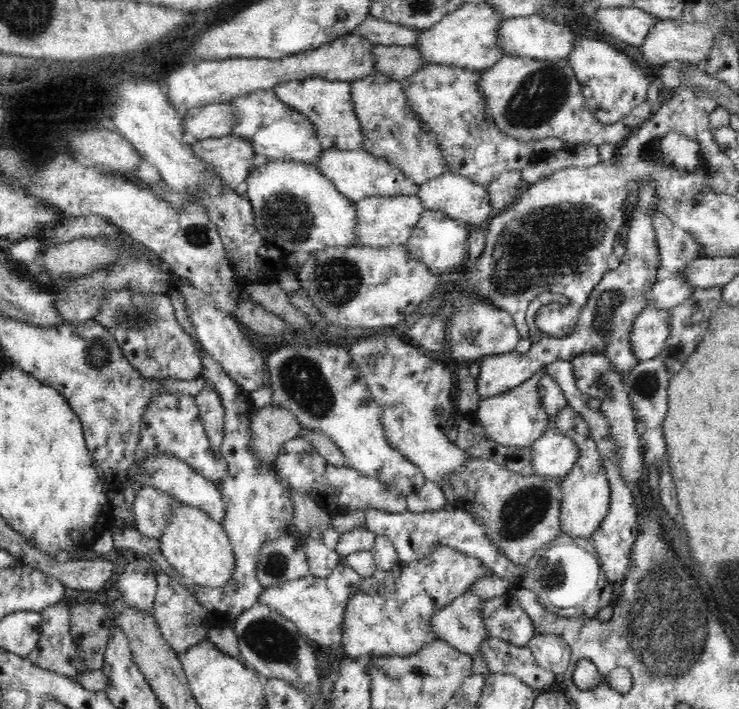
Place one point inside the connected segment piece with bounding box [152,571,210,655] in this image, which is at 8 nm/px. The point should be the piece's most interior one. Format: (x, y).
(183, 622)

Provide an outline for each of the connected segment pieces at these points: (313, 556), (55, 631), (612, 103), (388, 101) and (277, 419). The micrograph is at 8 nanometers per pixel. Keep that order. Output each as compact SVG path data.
M310 536L304 537L303 541L312 573L318 576L326 576L334 574L338 570L341 556L336 549L328 548L322 539L315 539Z
M60 602L42 610L42 634L38 646L29 654L29 659L42 669L48 669L54 673L80 681L86 674L86 658L82 661L82 647L78 645L78 639L72 632L72 609Z
M584 36L577 37L566 59L575 72L588 110L602 122L616 122L648 99L649 81L644 78L640 68L624 51L616 49L602 38L590 40Z
M372 70L361 77L348 80L347 84L350 87L355 117L359 122L360 149L376 158L383 158L390 168L397 169L405 180L414 185L448 172L439 160L436 143L431 142L429 134L419 130L417 119L406 101L400 81Z
M269 404L254 410L249 426L249 451L251 456L254 457L259 466L270 470L270 474L276 474L280 479L278 471L276 471L276 460L278 460L280 452L284 450L284 446L299 436L301 428L302 425L294 418L294 415L283 408L276 408L274 405Z

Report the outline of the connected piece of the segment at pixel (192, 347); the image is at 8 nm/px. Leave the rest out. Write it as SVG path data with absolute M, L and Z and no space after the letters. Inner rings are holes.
M120 292L108 299L105 310L96 322L108 327L120 345L124 346L128 361L141 374L142 381L170 380L182 383L203 377L207 350L180 323L174 299L169 293L134 295ZM153 347L154 350L150 351Z

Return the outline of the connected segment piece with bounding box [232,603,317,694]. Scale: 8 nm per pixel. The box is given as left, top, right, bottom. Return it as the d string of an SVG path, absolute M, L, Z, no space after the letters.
M256 603L235 620L232 625L238 638L240 658L248 667L257 670L265 679L280 677L292 683L310 683L308 691L317 693L317 663L313 645L308 639L300 636L295 624L284 618L278 611Z

